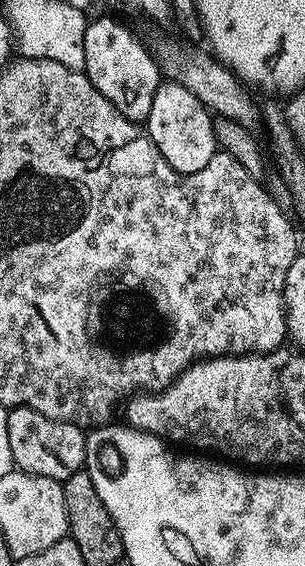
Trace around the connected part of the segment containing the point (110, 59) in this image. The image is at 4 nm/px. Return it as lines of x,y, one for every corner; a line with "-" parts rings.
112,17
89,20
85,27
85,65
83,73
94,87
126,119
137,123
147,122
150,106
154,104
154,91
162,83
162,74
149,46
143,45
126,26

